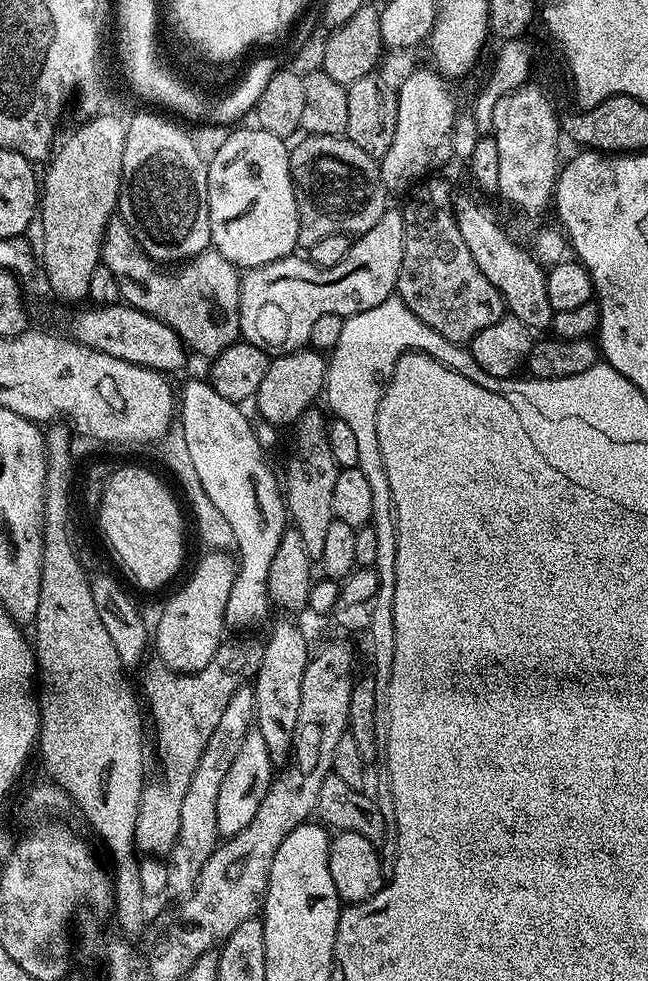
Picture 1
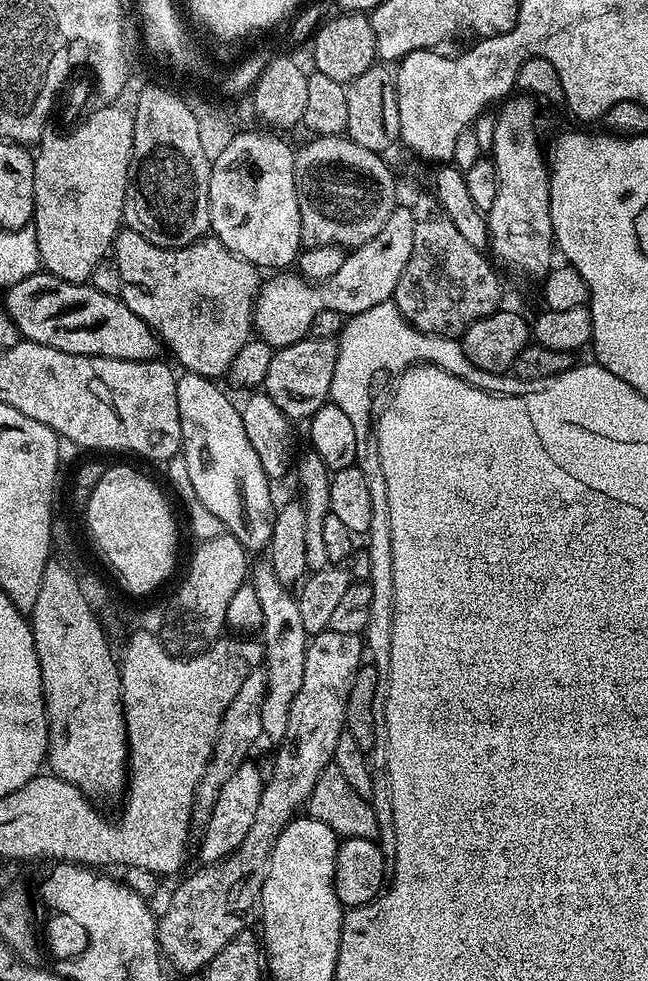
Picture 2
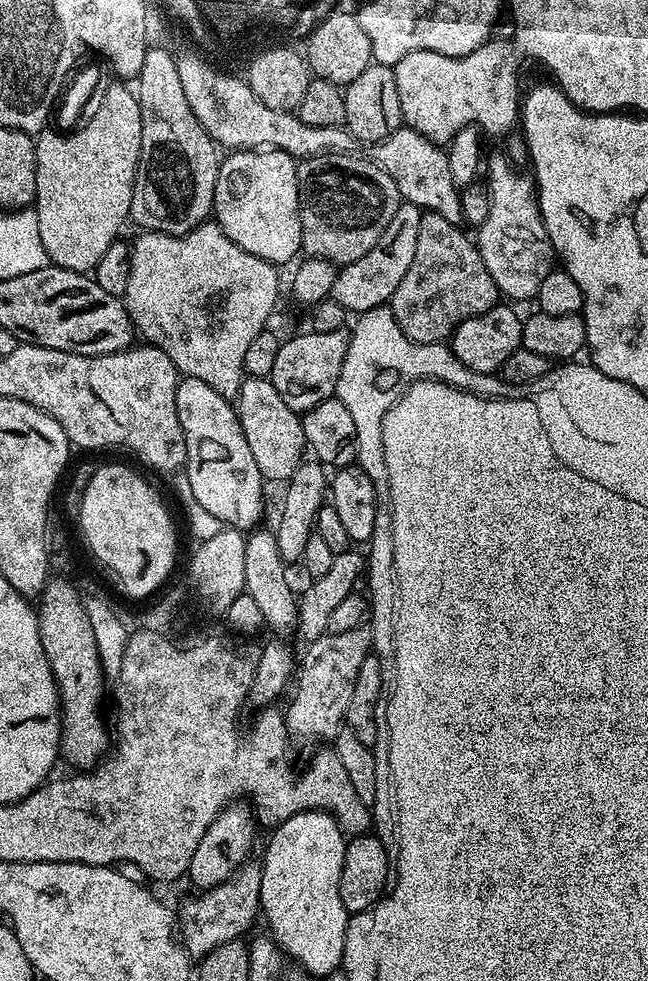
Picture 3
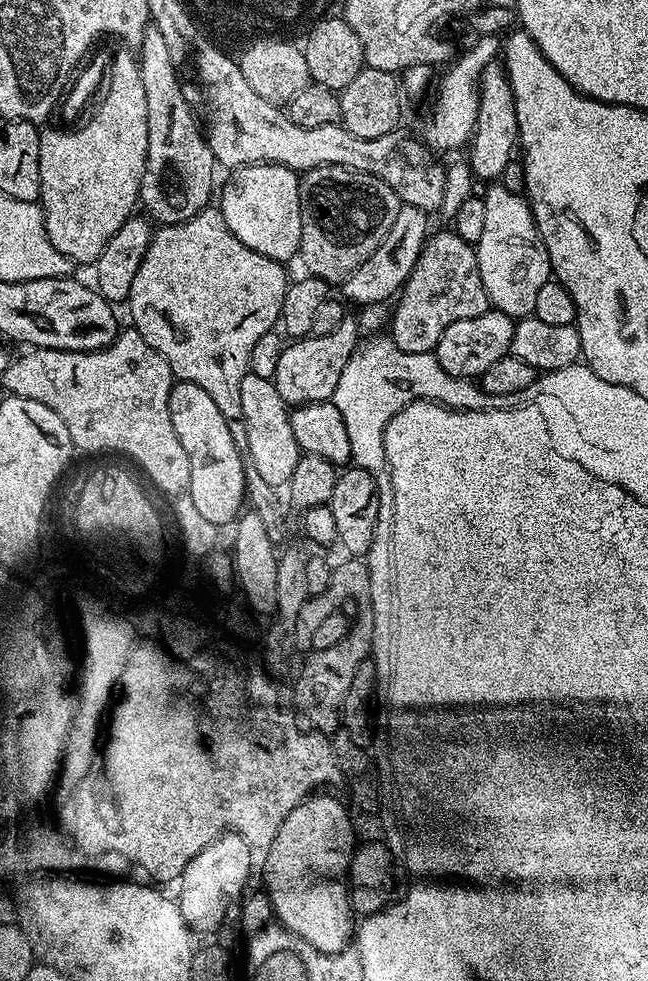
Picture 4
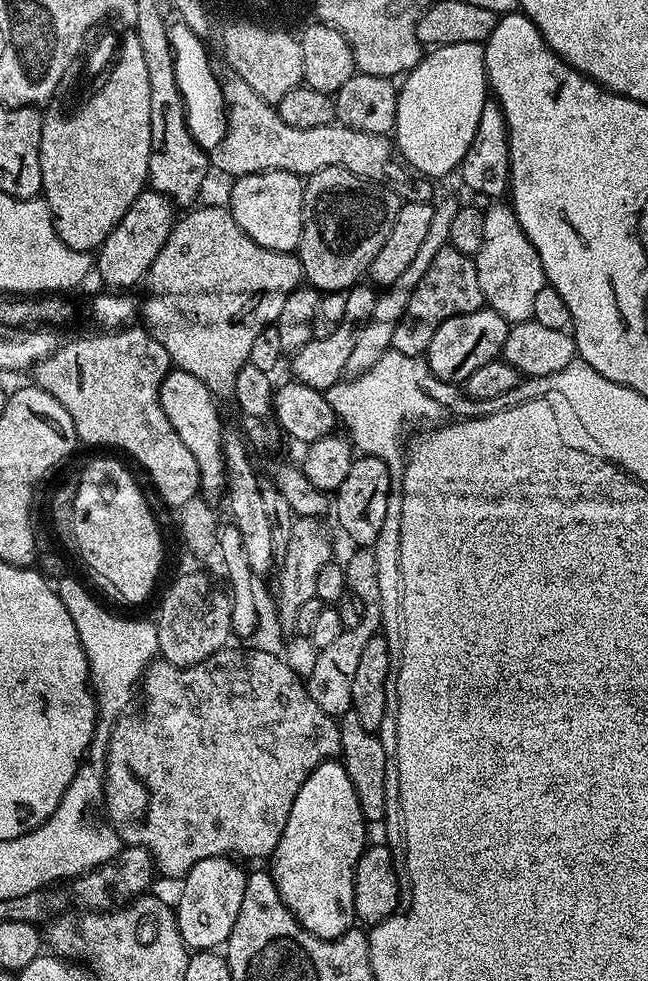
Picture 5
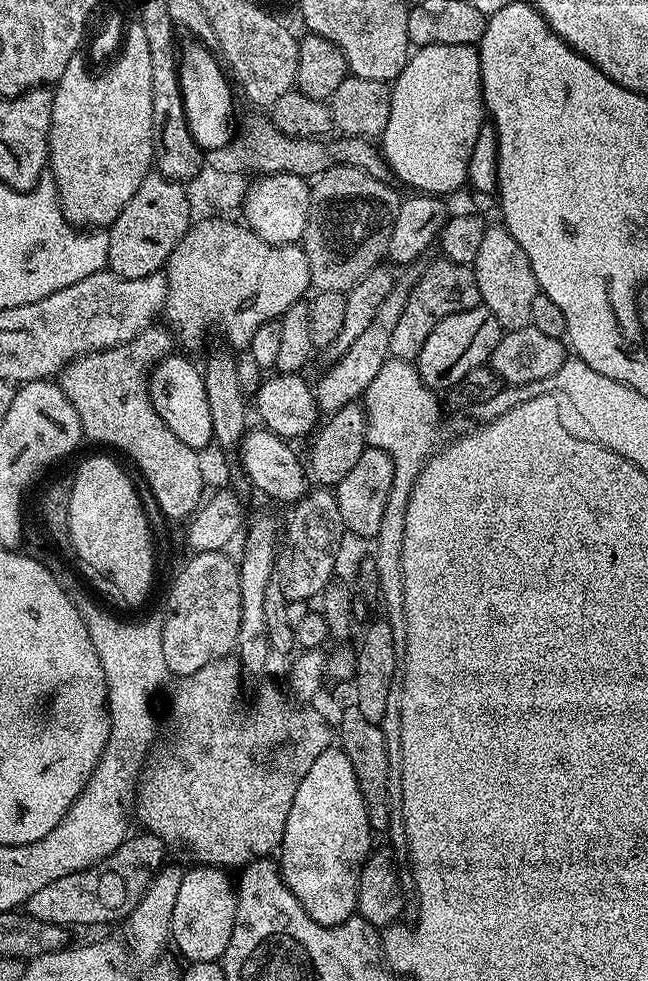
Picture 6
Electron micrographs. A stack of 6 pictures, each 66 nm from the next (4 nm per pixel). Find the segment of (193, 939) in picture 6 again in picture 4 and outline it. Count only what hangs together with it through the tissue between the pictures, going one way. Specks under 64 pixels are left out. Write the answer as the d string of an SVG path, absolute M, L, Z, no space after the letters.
M233 830L223 832L217 840L210 842L210 846L198 850L198 854L190 858L190 866L186 866L178 884L178 903L182 910L182 918L186 918L189 928L197 933L208 932L223 922L228 907L232 903L235 905L245 895L244 887L247 886L248 875L252 872L252 855L252 845Z

